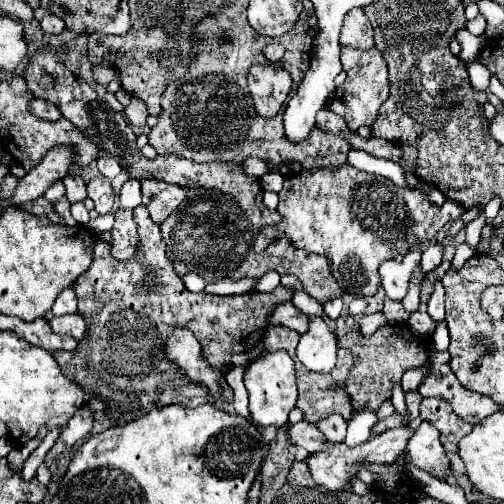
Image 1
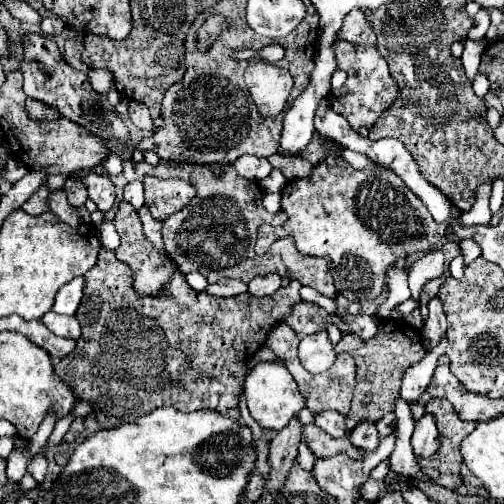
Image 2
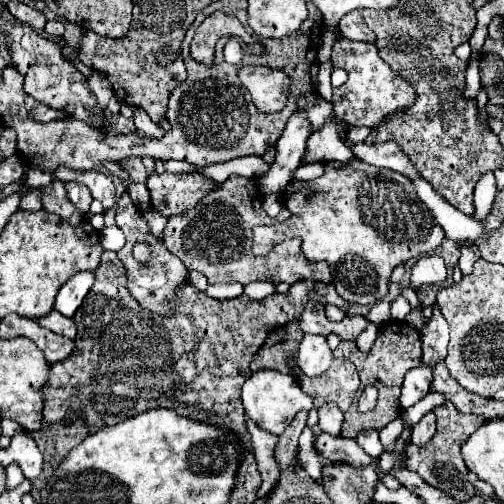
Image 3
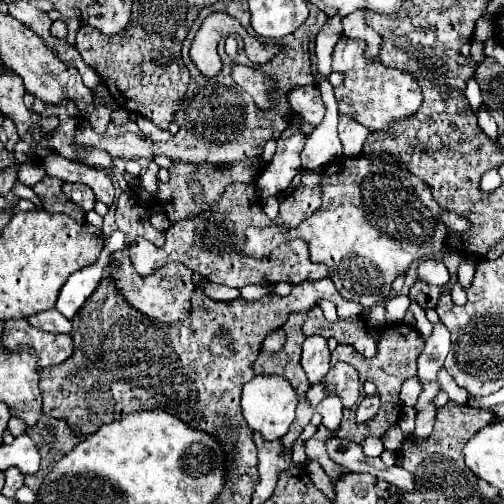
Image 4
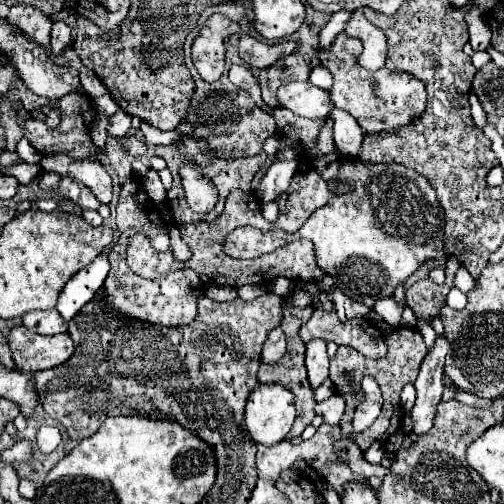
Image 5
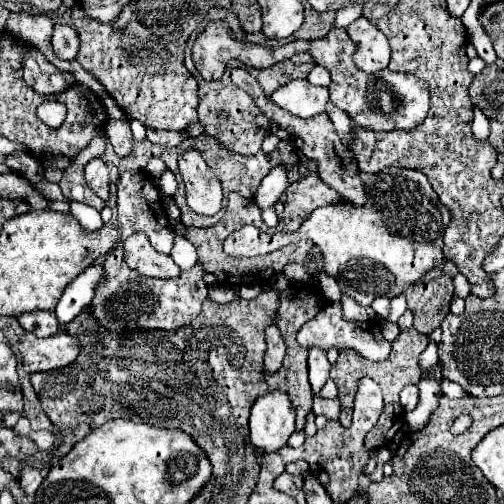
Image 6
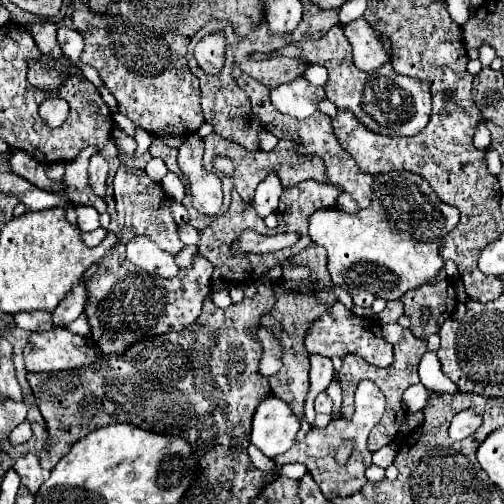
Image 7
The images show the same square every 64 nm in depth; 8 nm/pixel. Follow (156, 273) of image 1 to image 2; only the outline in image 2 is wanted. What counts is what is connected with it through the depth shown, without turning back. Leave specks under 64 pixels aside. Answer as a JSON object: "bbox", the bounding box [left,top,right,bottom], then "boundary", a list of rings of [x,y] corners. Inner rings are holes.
{"bbox":[54,206,302,428],"boundary":[[[146,206],[140,208],[138,214],[140,214],[140,218],[144,220],[144,232],[146,232],[146,238],[156,246],[156,250],[162,250],[162,248],[164,248],[162,234],[160,234],[160,230],[162,230],[162,222],[156,220],[156,218],[152,218],[152,214],[148,212]],[[106,248],[100,250],[98,264],[84,276],[86,288],[82,304],[76,310],[82,333],[74,352],[54,364],[54,372],[70,386],[78,400],[92,404],[96,420],[104,428],[132,422],[160,406],[174,406],[182,412],[214,410],[240,422],[238,404],[242,382],[250,372],[246,356],[252,356],[266,342],[268,332],[276,324],[284,322],[284,316],[292,312],[292,306],[302,300],[302,284],[296,280],[292,280],[290,286],[280,288],[276,294],[264,298],[254,298],[248,292],[234,298],[216,298],[206,292],[192,290],[182,274],[176,274],[172,282],[168,282],[166,292],[154,298],[140,298],[132,290],[130,268]]]}

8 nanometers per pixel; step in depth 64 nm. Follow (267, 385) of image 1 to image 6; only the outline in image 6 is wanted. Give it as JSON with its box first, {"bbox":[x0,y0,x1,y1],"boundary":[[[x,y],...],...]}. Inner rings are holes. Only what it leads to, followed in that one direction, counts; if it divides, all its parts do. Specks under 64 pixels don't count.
{"bbox":[250,392,296,454],"boundary":[[[284,392],[260,396],[250,414],[250,442],[266,454],[278,452],[296,432],[294,408]]]}

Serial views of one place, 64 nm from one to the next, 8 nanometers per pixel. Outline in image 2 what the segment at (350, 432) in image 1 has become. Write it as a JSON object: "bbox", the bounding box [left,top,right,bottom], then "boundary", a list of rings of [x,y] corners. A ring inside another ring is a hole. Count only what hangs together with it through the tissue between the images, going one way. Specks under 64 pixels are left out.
{"bbox":[348,422,380,451],"boundary":[[[370,422],[361,423],[356,430],[353,430],[349,434],[348,438],[354,446],[366,448],[366,450],[373,447],[373,451],[378,447],[380,442],[376,425]]]}

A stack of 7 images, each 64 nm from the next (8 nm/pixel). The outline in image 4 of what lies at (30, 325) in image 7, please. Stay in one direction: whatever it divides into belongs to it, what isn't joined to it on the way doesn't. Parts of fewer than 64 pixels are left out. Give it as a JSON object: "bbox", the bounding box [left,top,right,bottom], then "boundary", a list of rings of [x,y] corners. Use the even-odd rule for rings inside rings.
{"bbox":[26,308,72,334],"boundary":[[[56,308],[48,310],[48,312],[38,312],[36,316],[26,318],[34,328],[44,330],[44,332],[54,332],[54,334],[72,334],[72,324],[70,320],[66,320]]]}

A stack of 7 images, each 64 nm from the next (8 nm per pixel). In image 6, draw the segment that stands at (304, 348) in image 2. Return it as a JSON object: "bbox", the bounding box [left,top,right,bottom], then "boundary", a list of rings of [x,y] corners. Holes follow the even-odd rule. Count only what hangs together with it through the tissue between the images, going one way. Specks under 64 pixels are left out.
{"bbox":[308,348,330,394],"boundary":[[[312,348],[312,350],[310,350],[308,368],[310,368],[312,392],[318,394],[320,388],[322,388],[322,386],[326,384],[326,380],[330,378],[330,362],[328,362],[324,350],[320,350],[320,348]]]}

